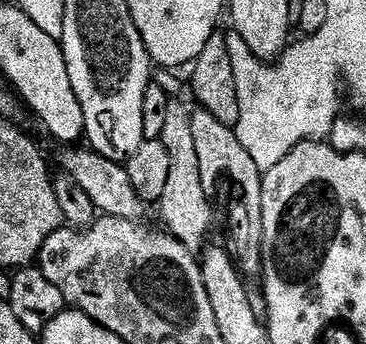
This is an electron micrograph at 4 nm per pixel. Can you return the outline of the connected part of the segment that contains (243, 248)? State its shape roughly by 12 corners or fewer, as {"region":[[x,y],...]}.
{"region":[[192,110],[197,155],[233,180],[231,256],[258,276],[263,170],[230,126]]}

